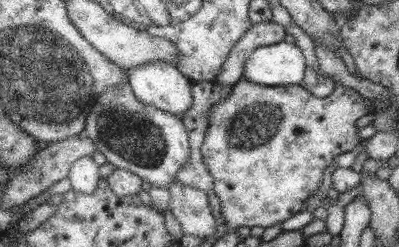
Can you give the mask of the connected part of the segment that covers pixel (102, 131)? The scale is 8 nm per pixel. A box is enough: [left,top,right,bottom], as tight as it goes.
[83,80,191,188]

